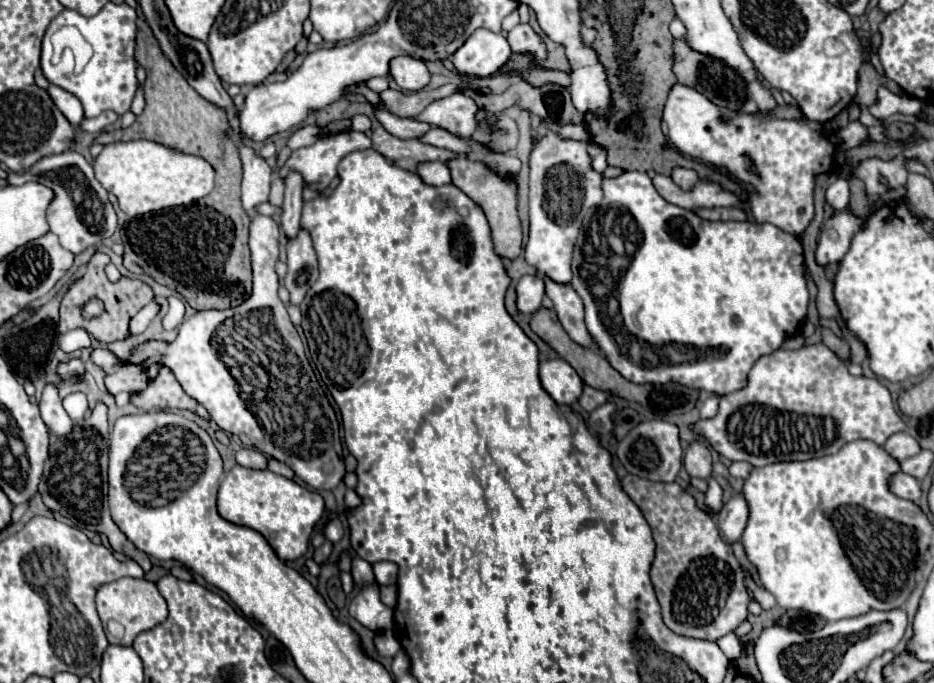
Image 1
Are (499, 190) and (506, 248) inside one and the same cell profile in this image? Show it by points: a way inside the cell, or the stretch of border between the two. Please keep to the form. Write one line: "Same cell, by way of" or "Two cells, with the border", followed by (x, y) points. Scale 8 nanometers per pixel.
Same cell, by way of (504, 226)

